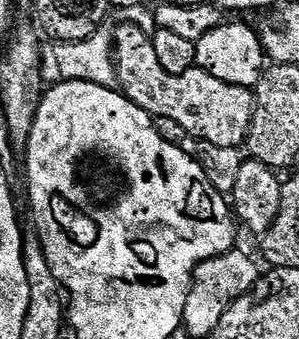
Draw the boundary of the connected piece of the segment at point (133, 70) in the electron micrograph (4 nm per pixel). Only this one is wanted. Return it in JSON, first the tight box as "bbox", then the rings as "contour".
{"bbox":[111,27,254,148],"contour":[[[121,27],[113,35],[113,59],[111,65],[117,70],[116,86],[135,104],[154,117],[171,117],[183,125],[186,136],[210,142],[211,145],[240,148],[248,140],[249,126],[253,116],[254,92],[247,87],[227,85],[219,77],[192,67],[182,75],[172,75],[159,65],[155,57],[153,40],[141,31],[128,31]]]}

